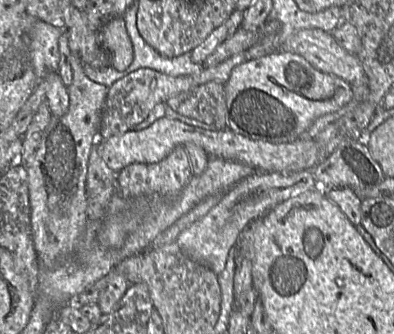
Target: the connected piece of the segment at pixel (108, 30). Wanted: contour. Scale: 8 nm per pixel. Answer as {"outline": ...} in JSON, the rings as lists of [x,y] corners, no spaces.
{"outline":[[[121,17],[113,18],[103,25],[99,32],[102,47],[110,54],[111,67],[127,69],[133,61],[133,45]]]}

